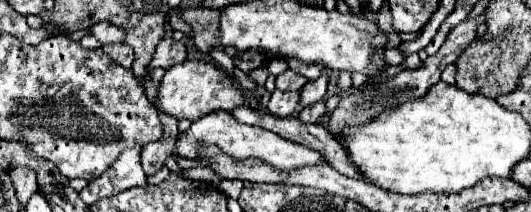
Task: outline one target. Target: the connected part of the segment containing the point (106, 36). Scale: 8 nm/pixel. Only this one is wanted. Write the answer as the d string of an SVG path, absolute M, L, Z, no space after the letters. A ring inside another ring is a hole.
M99 22L91 26L89 34L97 36L101 44L111 44L111 42L123 42L125 40L125 30L119 26L113 26L111 22Z

